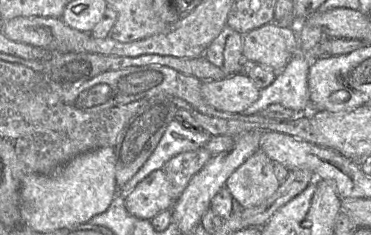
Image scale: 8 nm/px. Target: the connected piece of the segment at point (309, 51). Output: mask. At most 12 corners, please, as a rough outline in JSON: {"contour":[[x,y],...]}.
{"contour":[[299,21],[293,27],[298,53],[243,112],[270,104],[296,113],[310,110],[308,73],[321,28]]}

